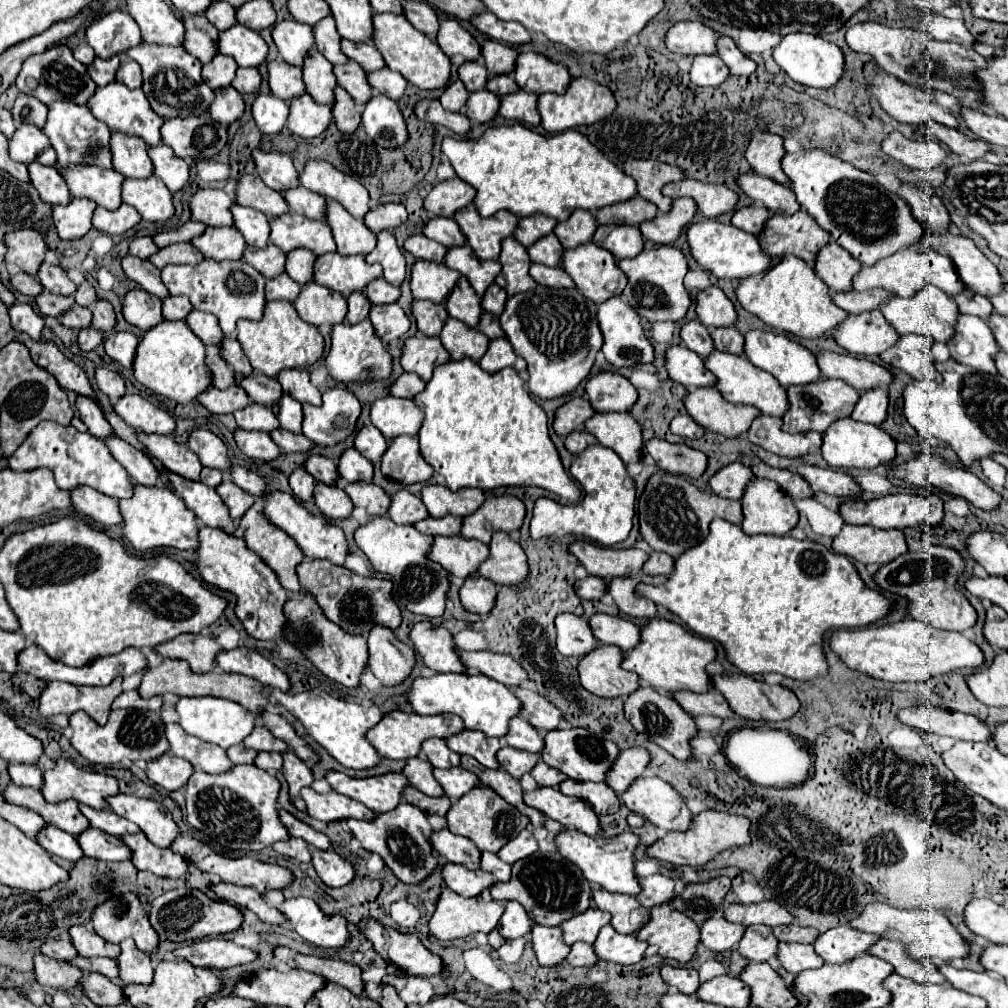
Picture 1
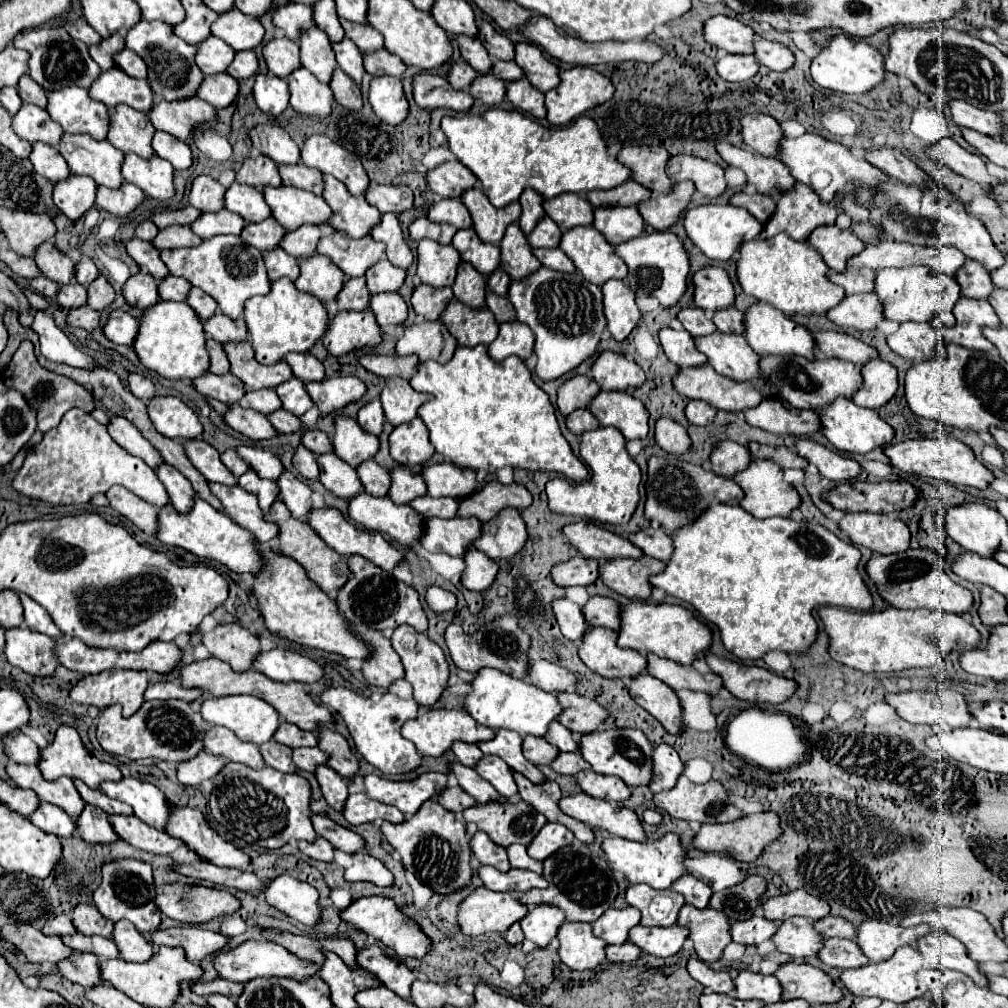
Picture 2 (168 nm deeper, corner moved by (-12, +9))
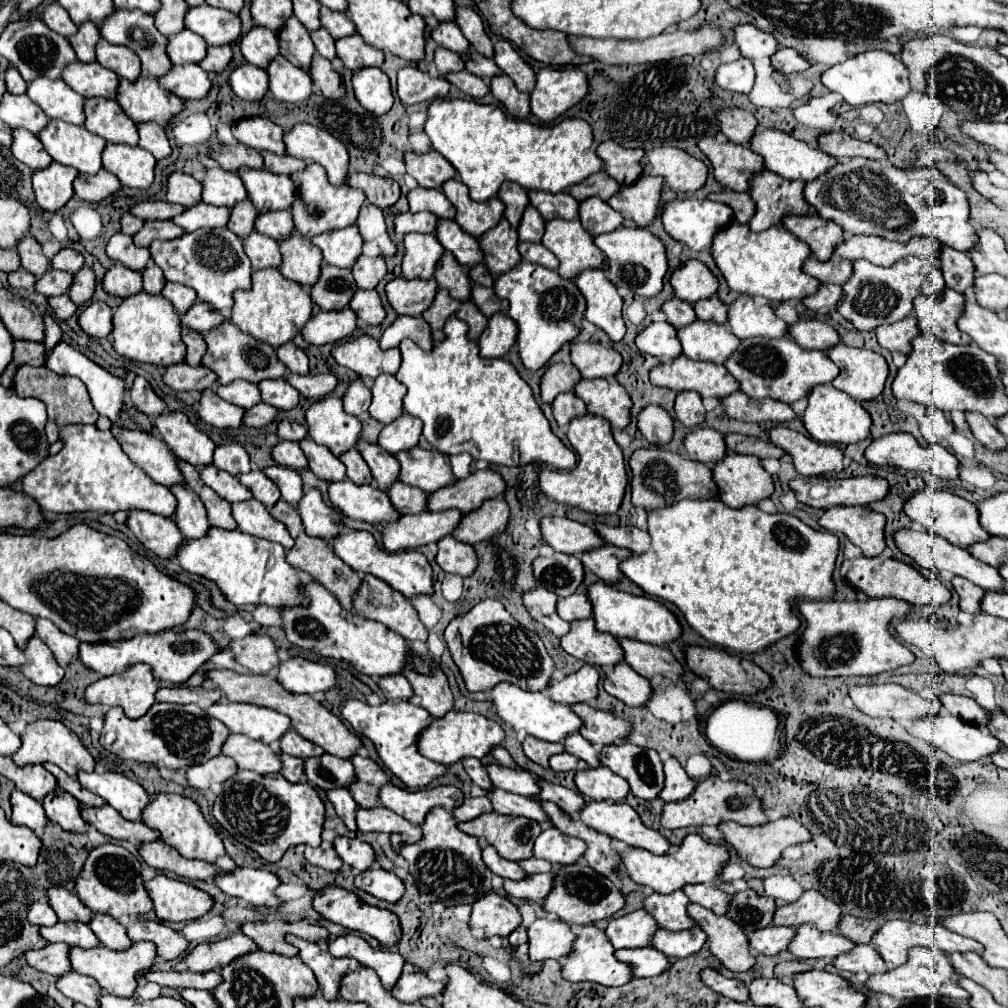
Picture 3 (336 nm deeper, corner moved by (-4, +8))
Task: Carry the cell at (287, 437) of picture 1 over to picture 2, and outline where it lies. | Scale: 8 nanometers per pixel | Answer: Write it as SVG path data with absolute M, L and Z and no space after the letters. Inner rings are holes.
M279 409L279 411L275 411L273 415L269 415L269 421L273 423L273 427L275 427L279 433L295 433L295 431L301 429L299 417L289 415L289 411L285 411L285 409Z

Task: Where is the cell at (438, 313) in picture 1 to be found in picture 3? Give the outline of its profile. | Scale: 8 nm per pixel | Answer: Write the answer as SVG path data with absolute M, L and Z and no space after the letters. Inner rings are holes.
M403 276L393 278L385 286L387 300L397 314L407 316L421 316L425 308L433 302L437 292L437 282L429 280L407 280Z

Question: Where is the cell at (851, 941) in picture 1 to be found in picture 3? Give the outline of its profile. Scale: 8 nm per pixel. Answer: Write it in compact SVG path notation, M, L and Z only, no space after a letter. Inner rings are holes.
M889 920L879 928L879 932L877 932L877 936L873 936L871 944L877 946L881 958L889 964L889 968L905 964L907 952L913 946L935 946L945 954L953 954L953 952L977 952L977 954L981 954L983 952L983 946L979 942L975 942L973 938L967 938L967 936L961 936L957 932L947 930L941 922L913 924L913 922L905 922L905 920Z

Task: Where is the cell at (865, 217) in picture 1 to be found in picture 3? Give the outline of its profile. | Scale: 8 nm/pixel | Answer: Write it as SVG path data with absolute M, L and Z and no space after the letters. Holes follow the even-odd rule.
M763 130L763 132L755 132L749 140L749 148L753 152L757 152L761 158L763 158L763 166L783 178L795 178L795 180L813 180L813 176L819 176L821 172L827 172L833 164L835 164L835 158L831 158L829 154L821 152L819 148L813 148L809 146L807 142L801 142L801 140L795 140L793 136L789 136L787 132L781 132L781 130Z

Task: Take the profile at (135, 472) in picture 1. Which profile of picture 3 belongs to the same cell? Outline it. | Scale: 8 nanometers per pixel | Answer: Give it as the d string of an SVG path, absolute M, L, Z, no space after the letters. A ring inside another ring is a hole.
M173 488L171 490L177 496L177 516L175 524L179 526L181 534L189 540L207 536L211 524L207 520L207 512L203 502L195 496L193 490L187 488Z

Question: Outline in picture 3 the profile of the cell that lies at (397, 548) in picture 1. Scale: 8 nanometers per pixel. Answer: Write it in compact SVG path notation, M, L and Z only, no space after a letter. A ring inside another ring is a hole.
M347 478L341 482L329 482L329 500L341 514L353 520L375 524L383 520L397 520L399 516L385 492L371 484L357 486Z

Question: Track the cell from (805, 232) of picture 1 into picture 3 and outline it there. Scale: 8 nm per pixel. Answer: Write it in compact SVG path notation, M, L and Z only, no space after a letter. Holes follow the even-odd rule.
M761 170L751 176L753 184L749 184L749 196L753 198L757 210L749 220L749 228L753 232L761 232L767 226L775 226L783 216L793 214L817 214L803 198L803 180L787 180L769 170Z

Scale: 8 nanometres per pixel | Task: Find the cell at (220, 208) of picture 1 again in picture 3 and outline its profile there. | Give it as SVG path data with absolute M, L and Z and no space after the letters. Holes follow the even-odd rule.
M173 172L167 180L167 200L189 208L201 202L201 182L183 172Z

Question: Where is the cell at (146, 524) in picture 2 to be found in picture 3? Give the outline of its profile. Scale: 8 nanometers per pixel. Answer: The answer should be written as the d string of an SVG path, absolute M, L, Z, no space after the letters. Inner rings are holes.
M127 512L131 532L143 542L147 550L157 554L159 558L173 558L185 536L179 532L173 520L165 520L163 516L153 516L151 512Z

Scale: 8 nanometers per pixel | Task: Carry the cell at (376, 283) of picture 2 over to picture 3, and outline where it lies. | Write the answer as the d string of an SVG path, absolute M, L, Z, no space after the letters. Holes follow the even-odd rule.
M359 256L353 264L353 276L355 276L355 282L359 288L363 290L371 290L379 284L379 280L387 274L387 268L385 268L385 262L381 256L375 256L375 258L367 258L367 256Z

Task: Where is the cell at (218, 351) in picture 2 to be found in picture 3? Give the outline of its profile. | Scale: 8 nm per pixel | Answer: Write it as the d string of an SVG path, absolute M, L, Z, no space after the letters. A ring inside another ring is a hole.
M185 328L181 330L181 336L183 336L183 342L185 342L185 362L189 366L199 366L201 364L201 356L205 354L205 342L201 338L201 334L197 334L195 330L191 328Z

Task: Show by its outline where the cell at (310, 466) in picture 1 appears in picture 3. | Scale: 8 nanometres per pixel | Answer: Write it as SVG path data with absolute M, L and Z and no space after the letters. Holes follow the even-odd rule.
M283 420L283 422L279 422L279 426L277 426L277 436L279 436L279 438L285 438L285 440L295 440L295 442L299 442L299 440L303 440L303 438L307 436L307 428L301 426L301 424L297 424L297 422Z

